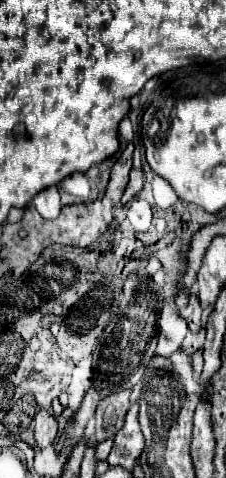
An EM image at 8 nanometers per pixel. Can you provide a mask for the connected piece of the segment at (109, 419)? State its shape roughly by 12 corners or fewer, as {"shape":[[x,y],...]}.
{"shape":[[131,390],[103,398],[95,412],[97,442],[113,438],[129,410]]}

